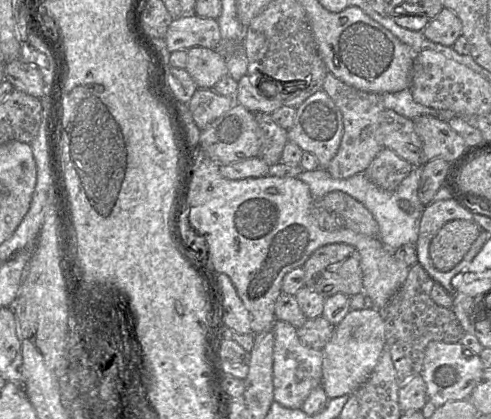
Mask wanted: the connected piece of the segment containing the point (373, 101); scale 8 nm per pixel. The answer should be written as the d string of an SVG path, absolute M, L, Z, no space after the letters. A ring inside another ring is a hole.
M327 72L321 89L332 99L342 114L343 135L339 149L326 168L335 179L347 179L364 173L382 147L376 140L379 117L385 110L382 95L360 91Z

